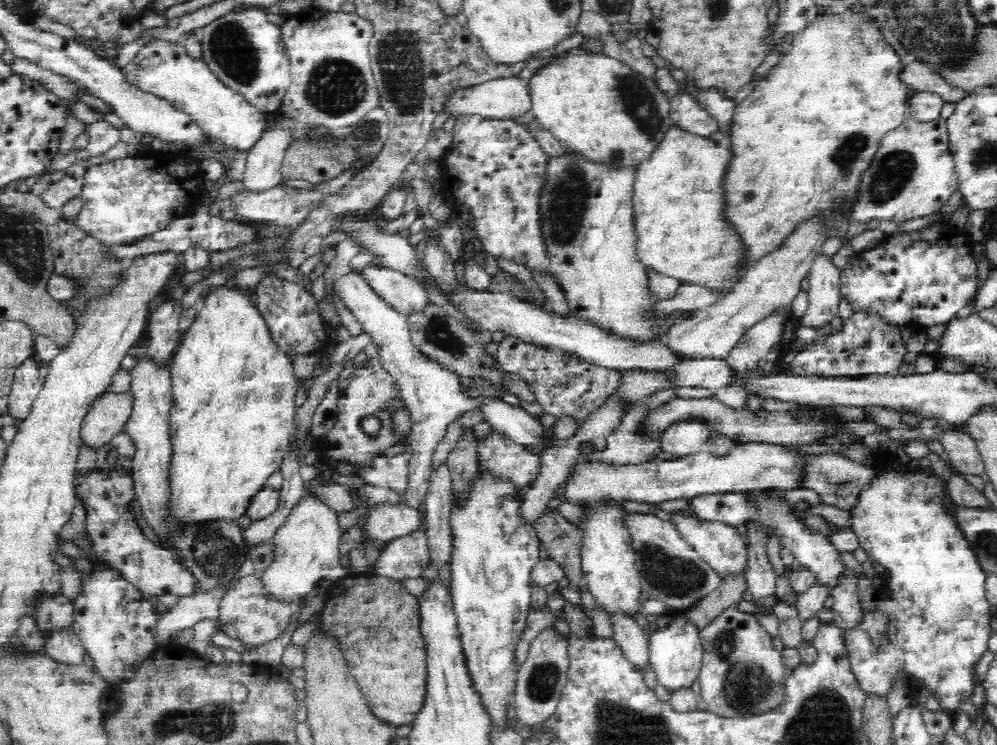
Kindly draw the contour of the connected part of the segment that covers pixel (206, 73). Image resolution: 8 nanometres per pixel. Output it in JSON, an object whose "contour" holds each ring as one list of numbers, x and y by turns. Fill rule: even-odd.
{"contour":[[181,41,148,42,132,62,122,68,122,73,129,84,166,100,172,107,192,117,207,136,218,138,236,150,247,153,267,129,269,115,259,112,244,96,222,84,204,60,188,55]]}

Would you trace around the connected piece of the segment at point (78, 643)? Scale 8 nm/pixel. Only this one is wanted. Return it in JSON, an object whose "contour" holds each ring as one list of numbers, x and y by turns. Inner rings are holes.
{"contour":[[73,626,64,628,48,628,40,631,43,650,48,657,62,664,83,664,85,648,80,637,74,632]]}

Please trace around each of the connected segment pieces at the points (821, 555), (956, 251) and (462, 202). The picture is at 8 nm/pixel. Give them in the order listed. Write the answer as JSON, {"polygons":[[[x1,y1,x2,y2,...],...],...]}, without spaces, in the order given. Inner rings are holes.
{"polygons":[[[757,489,740,493,707,494,689,499,687,508,702,520,719,521,732,527,760,524,761,528,765,528,768,540,780,540,782,547,795,557,801,567,814,572,817,581,828,585,830,590,835,588,840,572,845,570,845,565,839,558,840,553,830,540,819,533,812,533,806,526,806,519,800,518,795,504,791,504,782,493,771,492,771,489]],[[952,192,952,196,948,196,948,200,946,200,944,204,940,206,939,212,934,212,934,214,932,214,938,215,936,222,928,222,928,224,924,224,922,228,912,230,912,232,899,233,892,235,891,237,887,236,880,242,879,245,876,245,871,249,861,251,860,253,856,252,849,258,847,265,841,270,840,284,841,296,844,297,851,305,853,312,856,312,858,308,871,309,873,312,879,312,879,314,883,316,884,321,891,322,892,325,909,326,910,328,918,327,927,330,937,325,946,326,953,320,954,317,957,316,956,313,961,308,964,308,968,302,972,301,974,294,976,294,976,286,978,286,978,269,976,269,976,260,972,250,972,248,975,246,975,242,970,239,968,234,964,231,964,228,958,229,954,228,953,226,951,227,948,220,945,220,945,216,952,216,952,214,955,212,954,210,958,210,958,208,962,206,962,202,964,202,964,197,960,194,960,192]],[[463,115,456,119,454,129,452,130,452,141,450,147,447,148,446,152,441,156,439,162,440,165,440,180,441,188,439,197,444,199,444,202,451,208,451,210,460,210,460,208,470,208,474,218,476,218,476,239,480,241,480,244,484,252,488,252,490,256,494,258,506,258,506,260,512,260,516,264,522,264,526,266,528,270,536,270,540,274,551,275,556,284,559,284,559,277,554,277,554,271,551,268,551,253,547,251,547,245,544,244,543,229,542,229,542,204,540,204,541,196,544,194,544,188,548,186,548,172,547,166,549,158,543,151,538,140,522,125,517,124,515,120,496,120,496,118,486,118,478,115]]]}

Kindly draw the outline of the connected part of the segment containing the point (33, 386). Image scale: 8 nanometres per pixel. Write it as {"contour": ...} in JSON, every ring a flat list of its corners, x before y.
{"contour":[[30,357,15,372,7,413,16,419,16,424,22,422,30,414,33,402,42,388,42,382,38,379,39,368,40,365]]}

